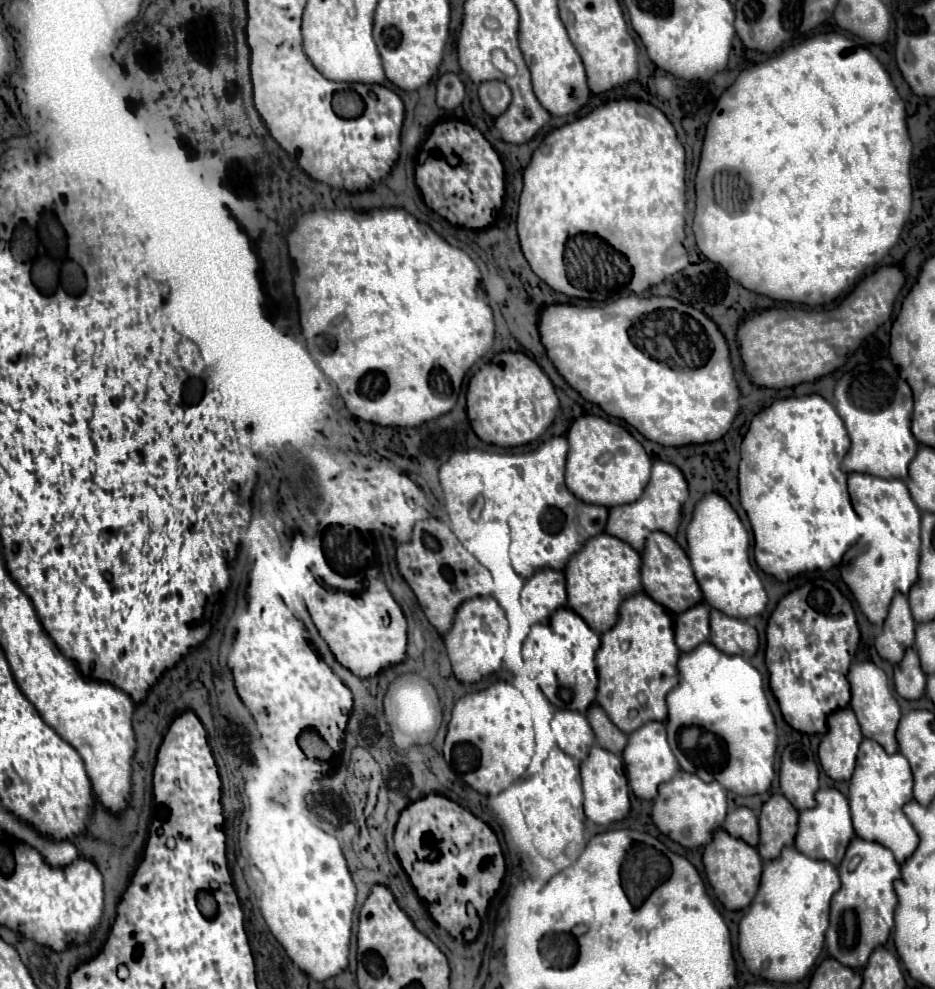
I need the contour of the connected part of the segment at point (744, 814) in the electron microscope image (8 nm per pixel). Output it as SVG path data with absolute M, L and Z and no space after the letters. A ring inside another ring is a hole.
M736 808L728 814L722 828L728 830L734 838L748 842L752 848L758 846L758 820L750 808Z

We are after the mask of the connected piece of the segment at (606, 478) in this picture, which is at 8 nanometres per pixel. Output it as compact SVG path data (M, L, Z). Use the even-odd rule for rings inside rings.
M583 414L572 422L566 438L570 444L566 458L566 486L576 494L576 498L606 508L640 498L648 484L652 460L626 428L612 424L602 416Z

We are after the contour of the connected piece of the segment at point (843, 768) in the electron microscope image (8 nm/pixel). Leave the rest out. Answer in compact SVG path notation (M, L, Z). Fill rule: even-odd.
M840 708L828 716L828 730L818 746L818 760L824 772L834 780L850 780L862 732L852 710Z

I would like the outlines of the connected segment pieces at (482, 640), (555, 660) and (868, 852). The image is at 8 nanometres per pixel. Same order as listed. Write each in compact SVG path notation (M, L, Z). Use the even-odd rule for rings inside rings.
M470 598L456 608L452 628L442 636L454 676L460 682L478 682L482 676L500 668L504 658L504 640L508 636L508 620L500 604L492 598Z
M556 610L546 624L534 624L522 644L522 658L532 666L538 686L558 710L586 712L596 696L596 666L594 656L600 646L600 636L574 610Z
M854 836L844 860L838 866L838 872L842 888L832 896L826 948L828 954L844 966L860 970L866 966L872 950L888 940L890 930L894 926L894 908L898 902L894 892L894 880L900 878L900 864L886 846ZM852 856L860 856L862 862L854 872L848 872L848 862L852 860Z

